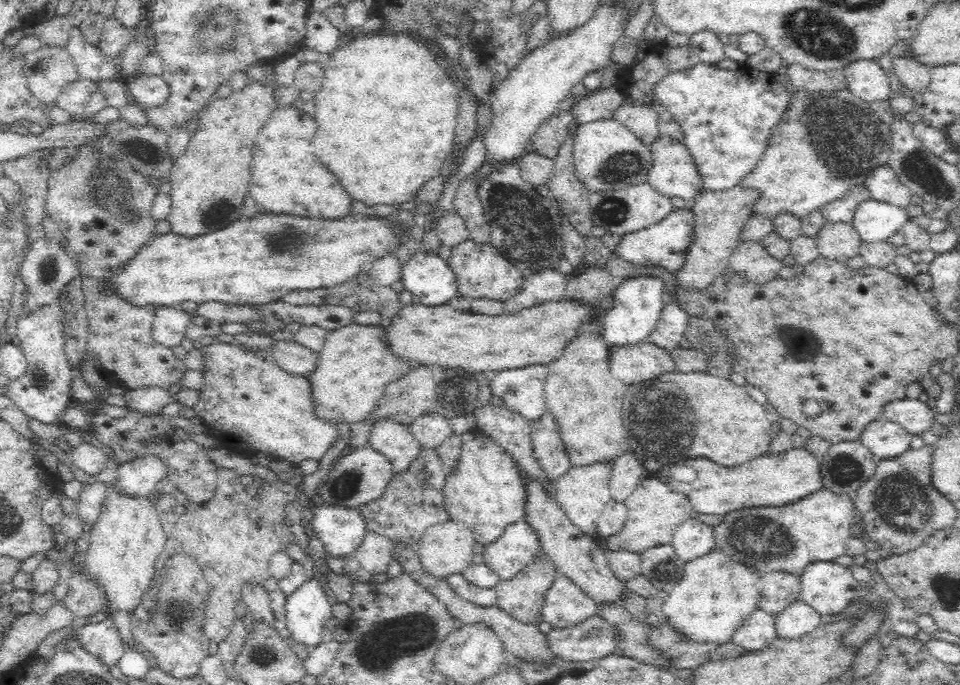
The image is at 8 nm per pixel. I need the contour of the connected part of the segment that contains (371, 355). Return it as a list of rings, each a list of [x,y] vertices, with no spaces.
[[[384,323],[351,324],[329,333],[319,354],[319,362],[308,376],[318,417],[353,423],[366,419],[378,406],[386,386],[405,375],[413,362],[392,353]]]

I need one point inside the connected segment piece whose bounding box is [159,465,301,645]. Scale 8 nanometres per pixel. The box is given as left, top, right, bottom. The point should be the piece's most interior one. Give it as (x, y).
(233, 536)

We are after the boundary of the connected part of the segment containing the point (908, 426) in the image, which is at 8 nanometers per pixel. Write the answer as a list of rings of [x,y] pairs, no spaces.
[[[906,397],[904,400],[890,402],[882,416],[900,424],[911,435],[920,435],[932,430],[936,424],[936,414],[925,402]]]

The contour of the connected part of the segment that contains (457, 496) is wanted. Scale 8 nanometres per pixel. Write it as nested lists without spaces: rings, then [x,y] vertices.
[[[476,426],[461,434],[461,455],[458,464],[446,475],[443,499],[449,518],[464,523],[473,532],[475,541],[486,546],[510,523],[525,518],[528,493],[519,464],[496,439]]]

